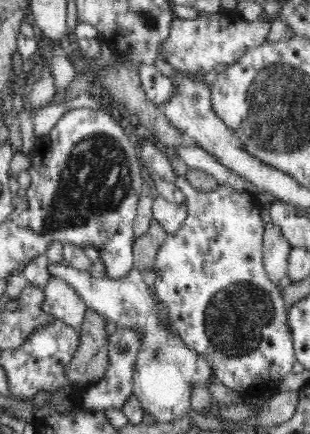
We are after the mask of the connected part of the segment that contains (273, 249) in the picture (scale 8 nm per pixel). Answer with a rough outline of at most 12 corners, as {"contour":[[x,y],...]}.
{"contour":[[265,224],[263,266],[276,285],[286,277],[291,247],[276,224]]}

